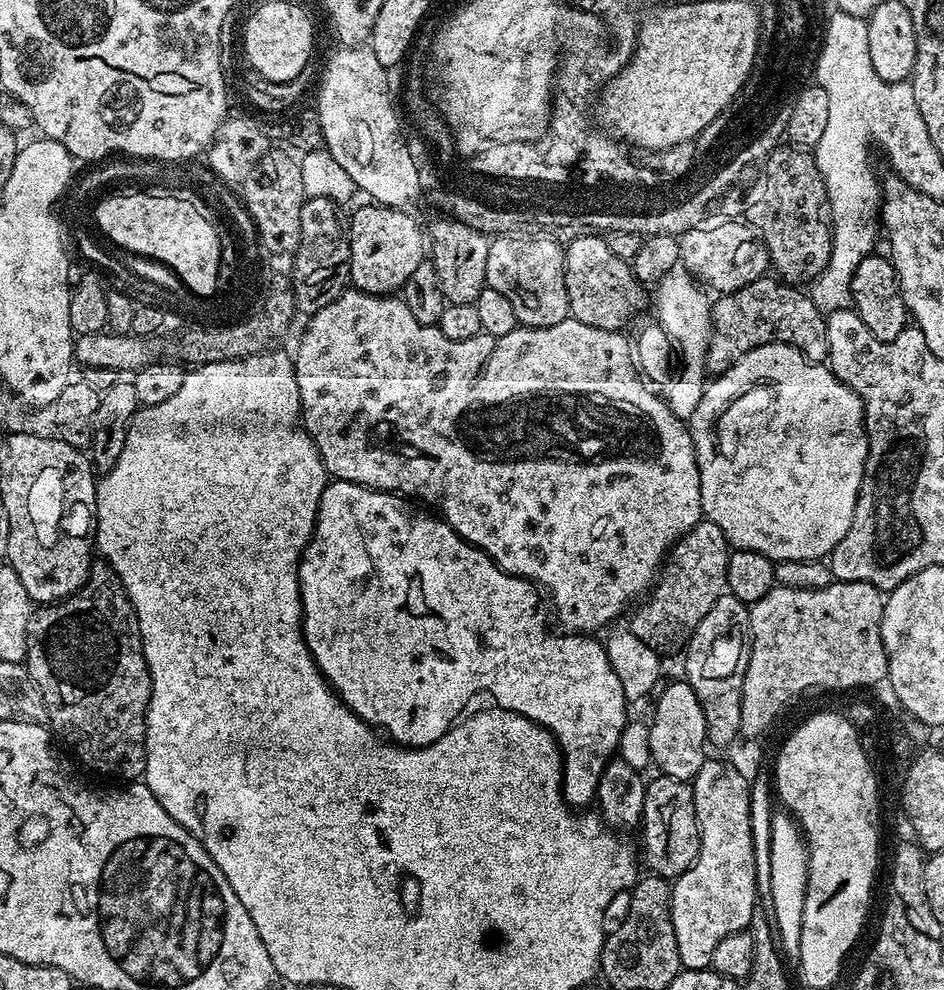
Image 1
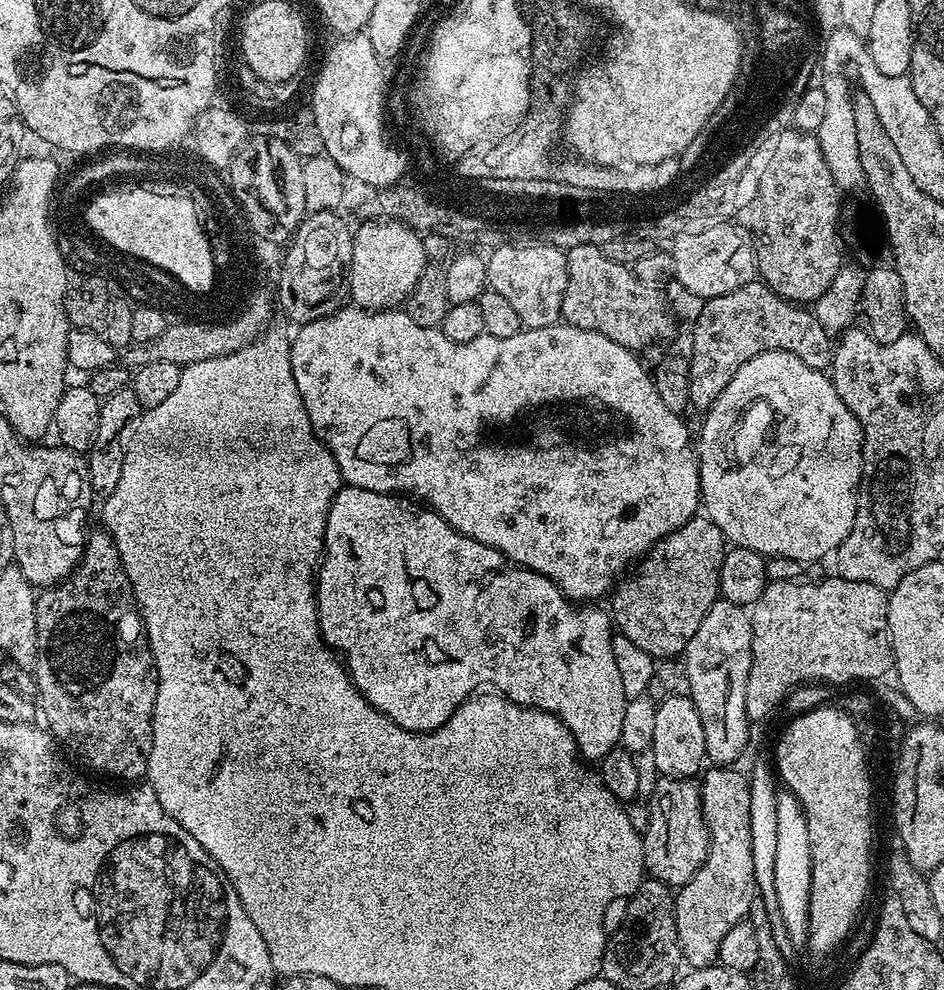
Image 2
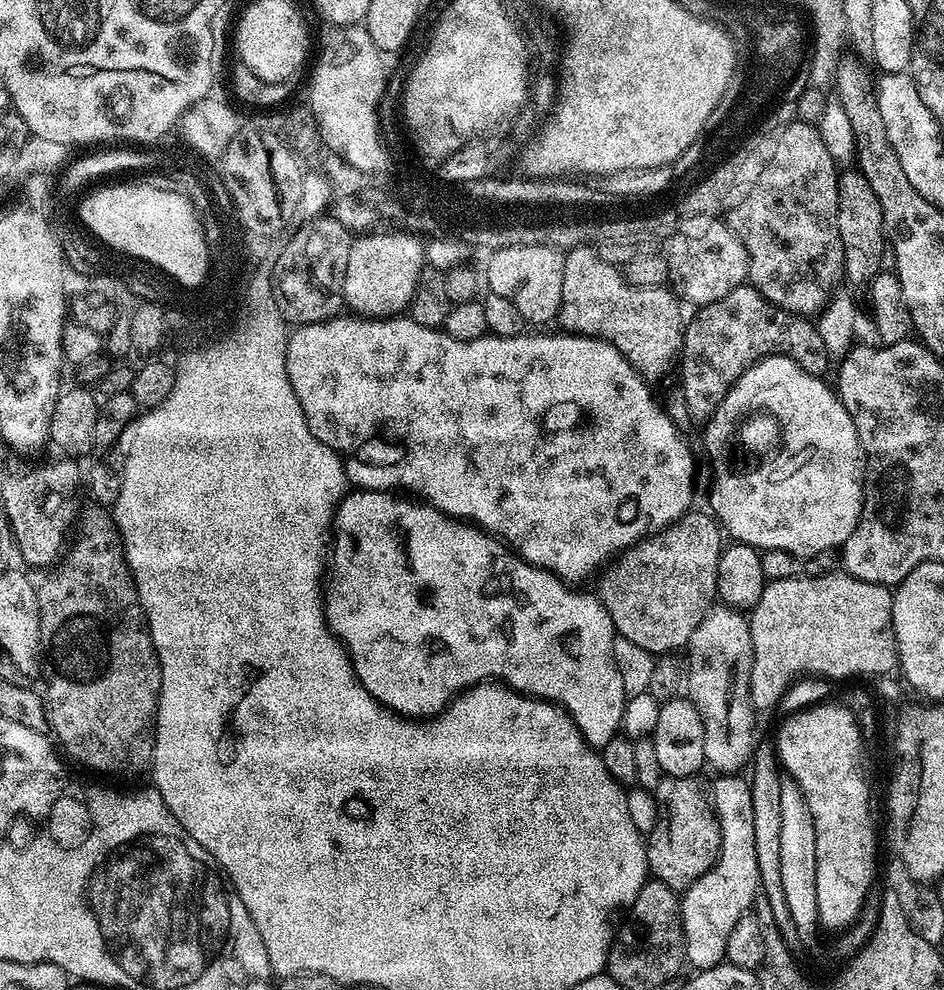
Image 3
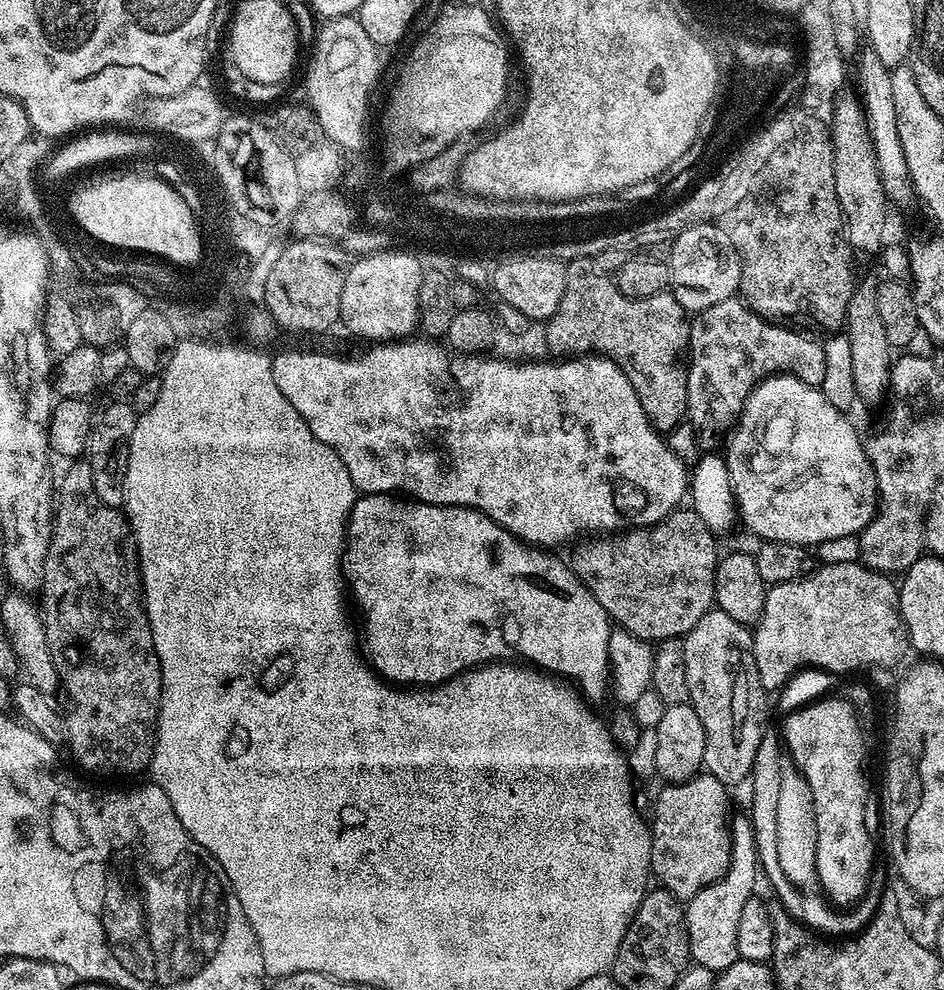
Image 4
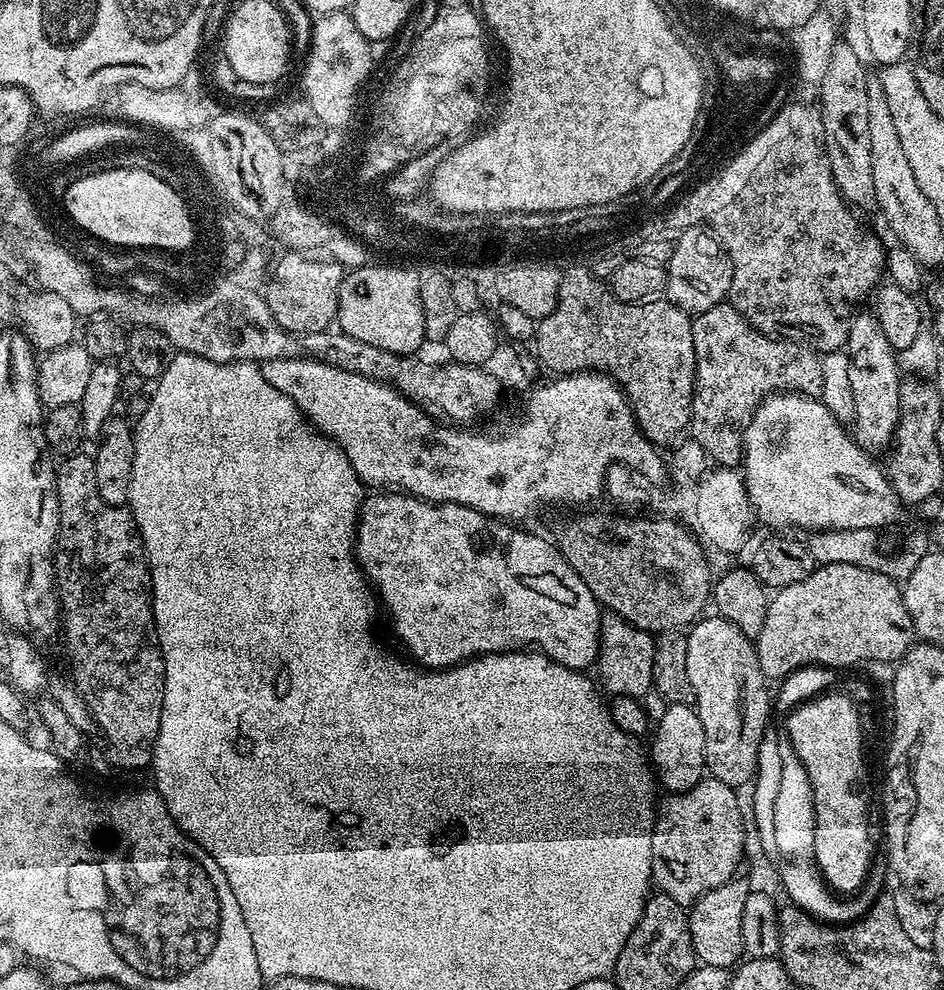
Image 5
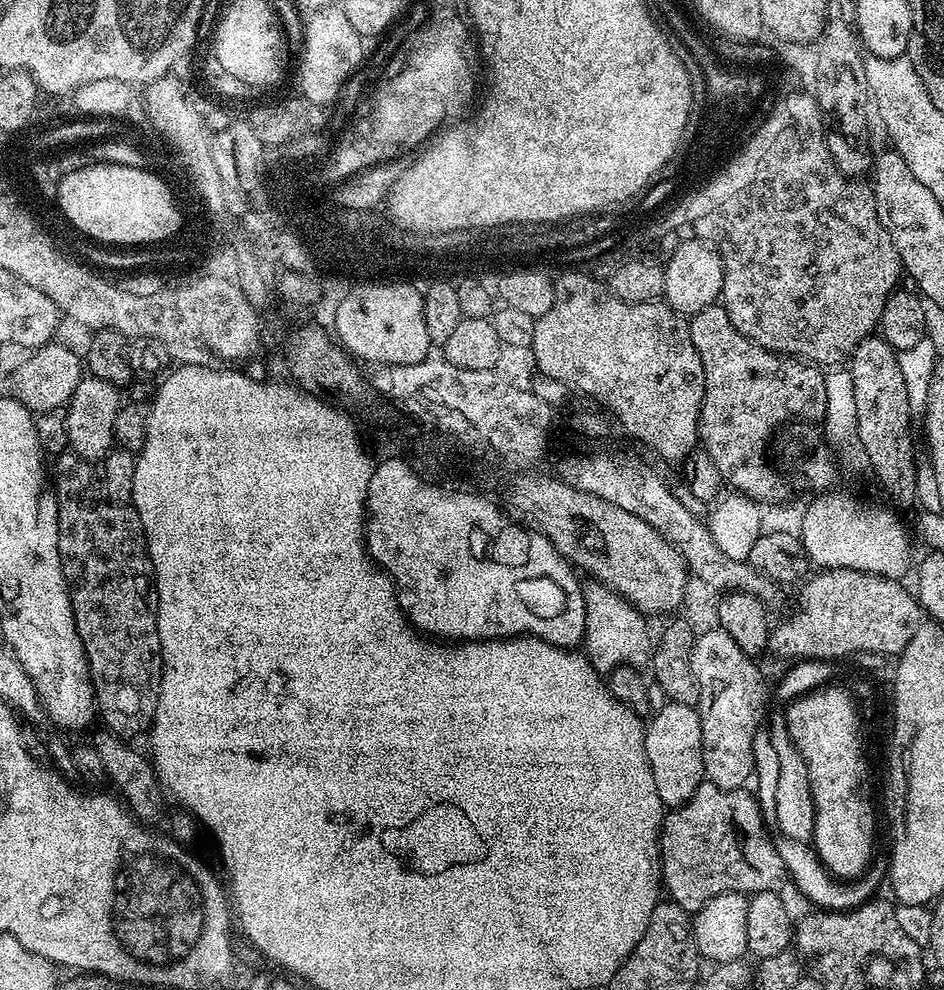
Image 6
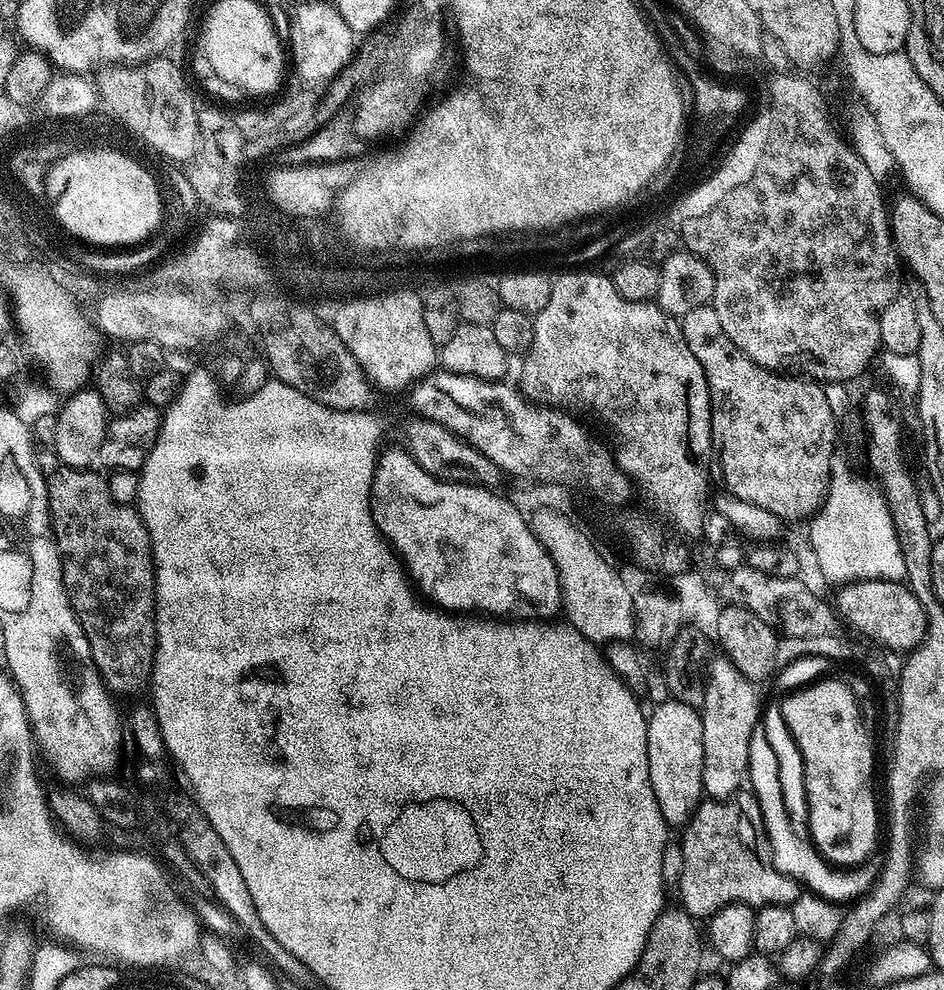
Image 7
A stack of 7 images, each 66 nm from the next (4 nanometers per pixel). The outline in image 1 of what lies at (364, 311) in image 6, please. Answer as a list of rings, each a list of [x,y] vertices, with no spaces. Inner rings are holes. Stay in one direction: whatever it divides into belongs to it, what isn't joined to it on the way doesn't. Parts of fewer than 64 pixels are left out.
[[[368,202],[365,205],[365,208],[360,208],[353,214],[352,225],[349,223],[346,228],[350,250],[348,275],[351,287],[375,296],[399,293],[403,289],[406,278],[410,278],[410,274],[414,274],[414,270],[426,258],[425,233],[416,225],[414,217],[407,216],[409,214],[407,211],[399,208],[386,208],[375,202]]]

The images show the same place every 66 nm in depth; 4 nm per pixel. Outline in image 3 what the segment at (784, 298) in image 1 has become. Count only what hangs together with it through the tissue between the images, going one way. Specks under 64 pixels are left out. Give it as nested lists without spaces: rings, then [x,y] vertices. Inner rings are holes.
[[[747,282],[730,290],[726,298],[697,307],[695,312],[696,317],[685,323],[684,345],[680,347],[678,361],[678,388],[685,392],[689,418],[693,422],[711,420],[738,378],[768,356],[785,356],[811,376],[825,375],[830,357],[815,323],[774,307]]]

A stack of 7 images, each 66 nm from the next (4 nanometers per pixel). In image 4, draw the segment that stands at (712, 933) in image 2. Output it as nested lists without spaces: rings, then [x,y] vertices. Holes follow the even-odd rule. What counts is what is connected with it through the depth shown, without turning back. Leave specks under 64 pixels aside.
[[[733,815],[730,820],[730,835],[732,837],[732,854],[728,858],[728,868],[710,886],[698,890],[691,900],[687,901],[684,921],[688,931],[688,954],[692,964],[701,964],[706,970],[713,974],[726,971],[734,962],[740,959],[738,954],[738,918],[742,915],[746,902],[753,899],[756,888],[756,876],[758,880],[758,869],[760,859],[756,853],[756,843],[754,842],[755,831],[752,828],[751,815]]]

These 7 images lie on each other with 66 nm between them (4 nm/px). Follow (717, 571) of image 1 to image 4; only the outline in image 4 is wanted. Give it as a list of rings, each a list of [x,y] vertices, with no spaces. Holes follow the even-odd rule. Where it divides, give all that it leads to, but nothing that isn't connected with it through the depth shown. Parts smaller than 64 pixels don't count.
[[[684,506],[675,512],[671,512],[669,516],[658,521],[656,524],[647,526],[632,526],[632,529],[621,530],[615,534],[604,534],[599,538],[588,538],[579,545],[580,549],[573,554],[570,559],[570,567],[580,581],[592,591],[594,598],[598,598],[598,602],[602,606],[602,610],[606,610],[609,620],[612,621],[616,628],[624,628],[630,634],[634,634],[638,638],[649,642],[659,642],[662,640],[674,640],[683,638],[688,635],[688,631],[692,629],[698,622],[698,618],[702,618],[708,612],[713,611],[716,595],[714,594],[714,578],[716,577],[716,565],[718,563],[718,551],[716,552],[717,537],[709,529],[702,518],[693,511],[691,507]]]

